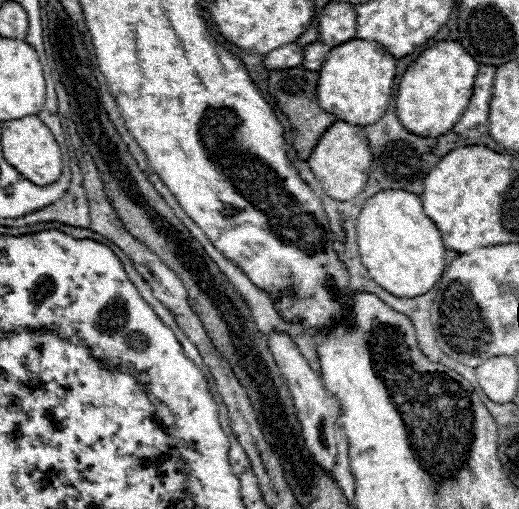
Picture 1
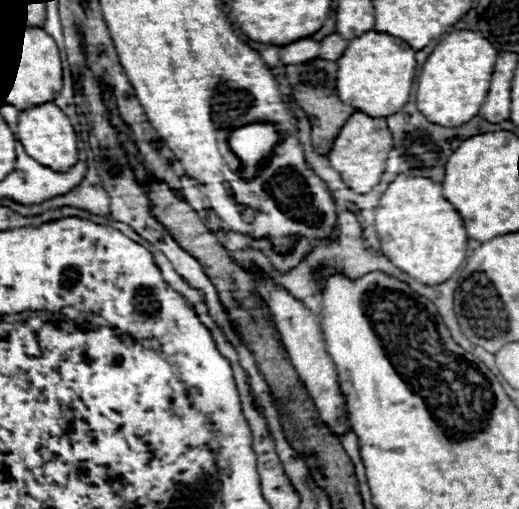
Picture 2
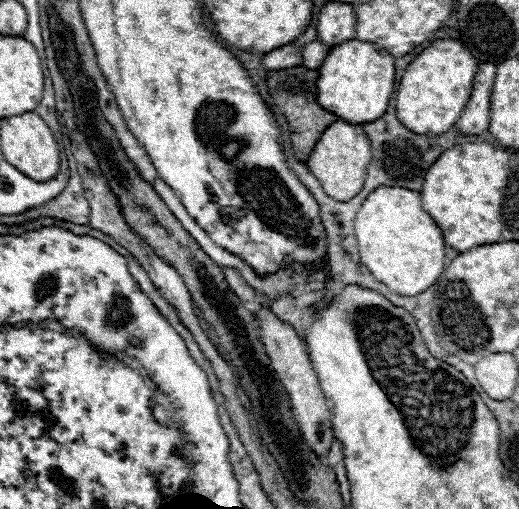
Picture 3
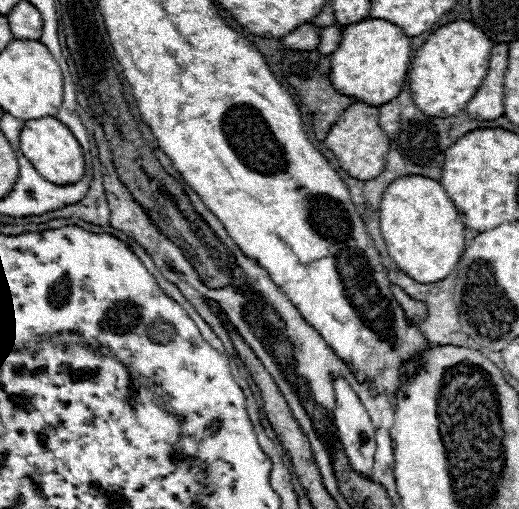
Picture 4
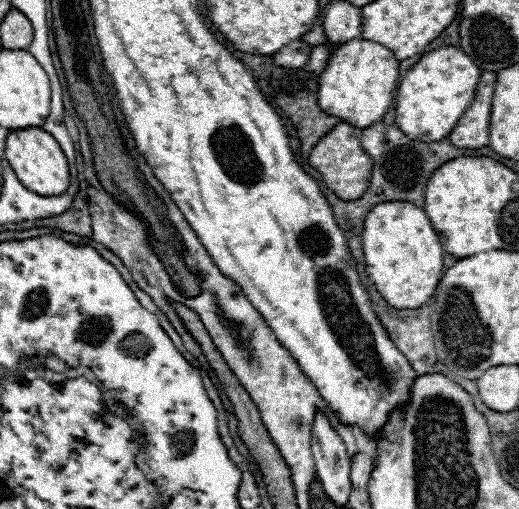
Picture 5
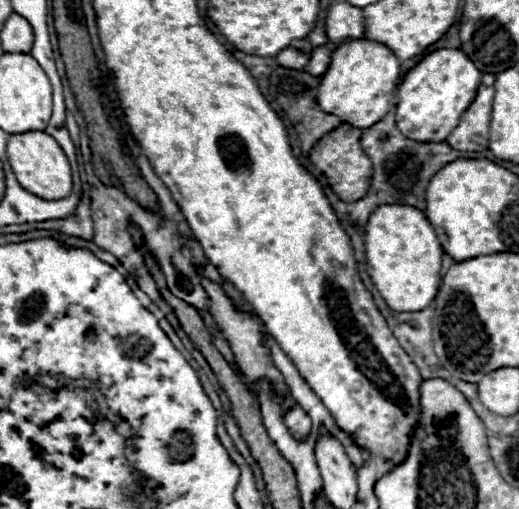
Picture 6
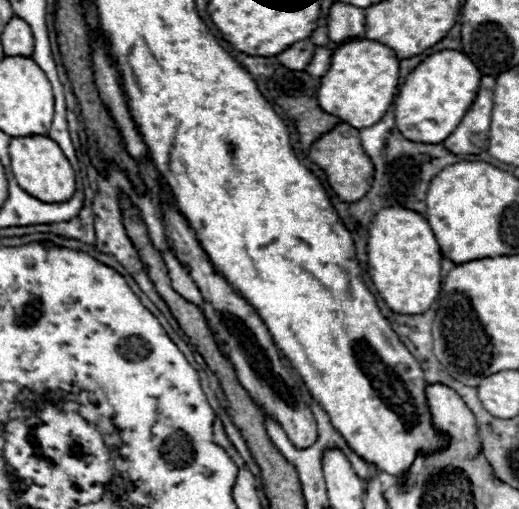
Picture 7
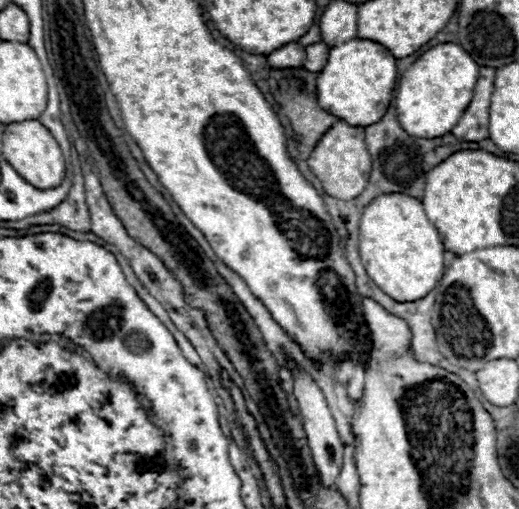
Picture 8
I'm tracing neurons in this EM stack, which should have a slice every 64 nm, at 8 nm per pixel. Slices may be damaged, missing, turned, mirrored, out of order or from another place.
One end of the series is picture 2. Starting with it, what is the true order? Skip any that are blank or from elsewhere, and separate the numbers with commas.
2, 3, 1, 8, 4, 5, 6, 7

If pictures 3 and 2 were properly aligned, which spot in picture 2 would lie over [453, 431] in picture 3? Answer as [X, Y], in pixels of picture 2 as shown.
[475, 423]

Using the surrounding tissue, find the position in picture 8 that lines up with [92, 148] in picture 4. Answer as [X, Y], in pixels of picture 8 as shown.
[75, 157]

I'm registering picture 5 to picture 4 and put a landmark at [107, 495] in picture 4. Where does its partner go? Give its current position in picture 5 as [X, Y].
[76, 504]

